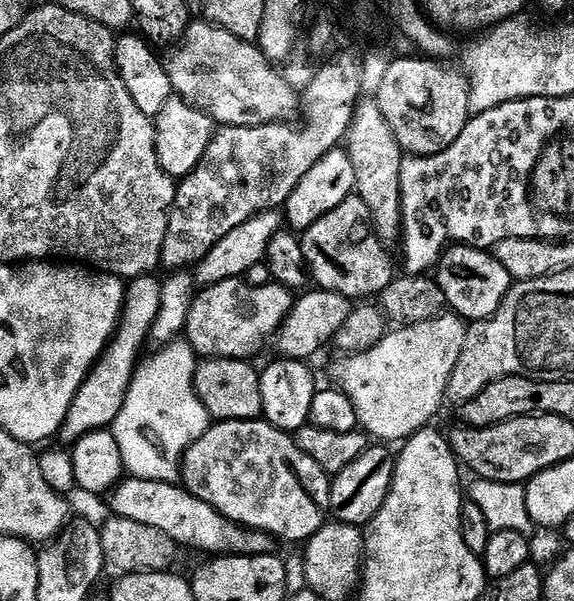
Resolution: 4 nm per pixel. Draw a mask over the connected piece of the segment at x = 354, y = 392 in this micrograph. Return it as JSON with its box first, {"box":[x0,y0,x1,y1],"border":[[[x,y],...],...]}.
{"box":[336,312,466,444],"border":[[[446,312],[423,324],[390,329],[384,340],[375,344],[375,348],[342,357],[342,362],[337,366],[336,385],[351,400],[360,429],[366,435],[374,434],[377,437],[374,439],[385,444],[404,443],[417,430],[426,429],[432,423],[429,421],[440,412],[441,405],[446,405],[451,372],[455,368],[455,360],[459,360],[466,329],[462,319],[452,312]]]}

